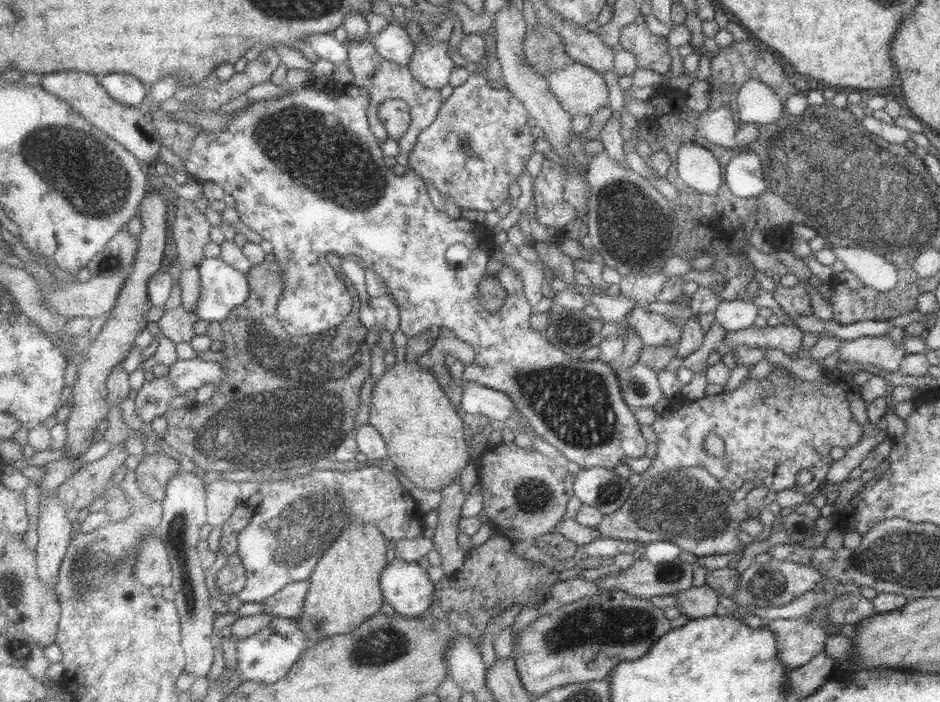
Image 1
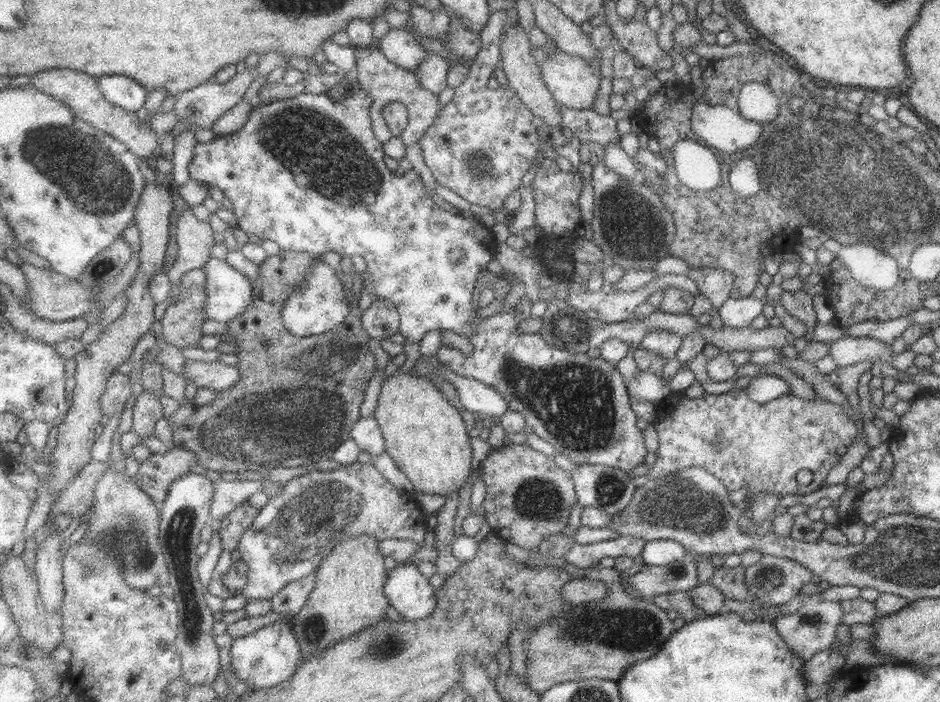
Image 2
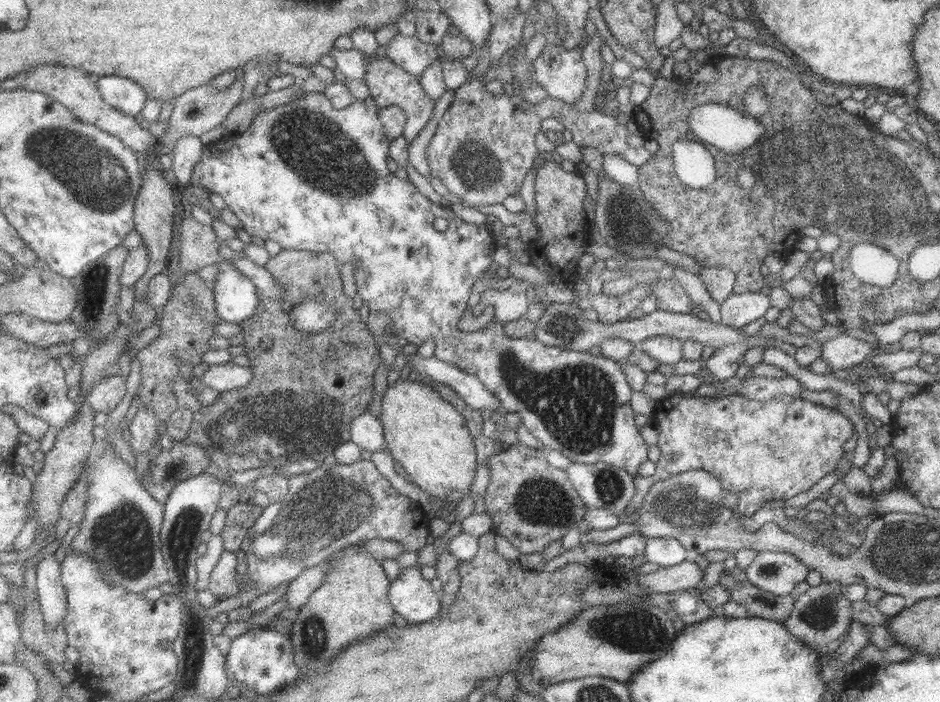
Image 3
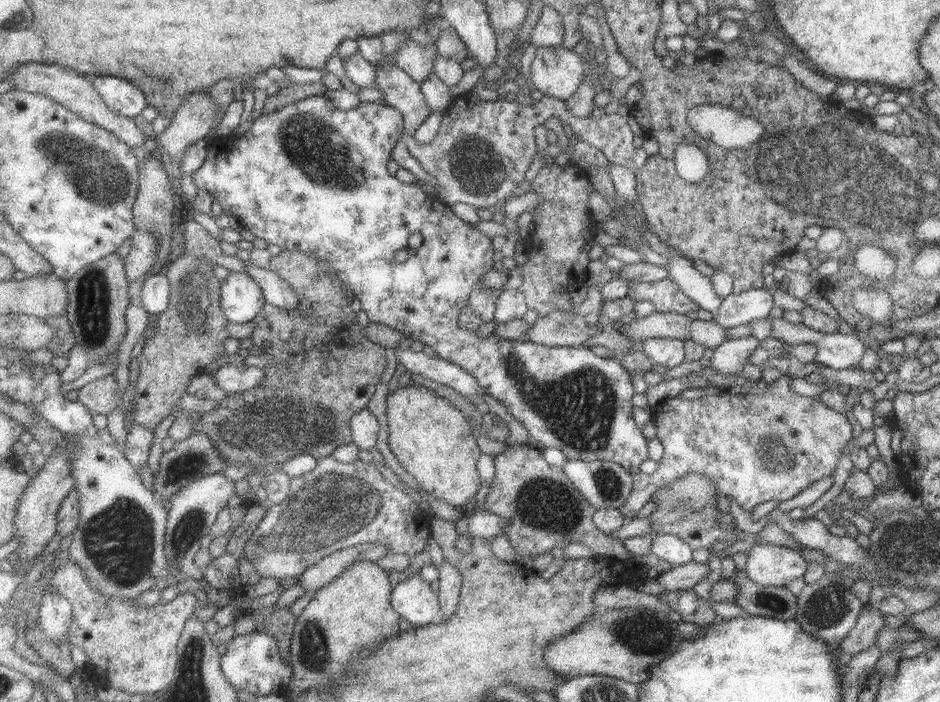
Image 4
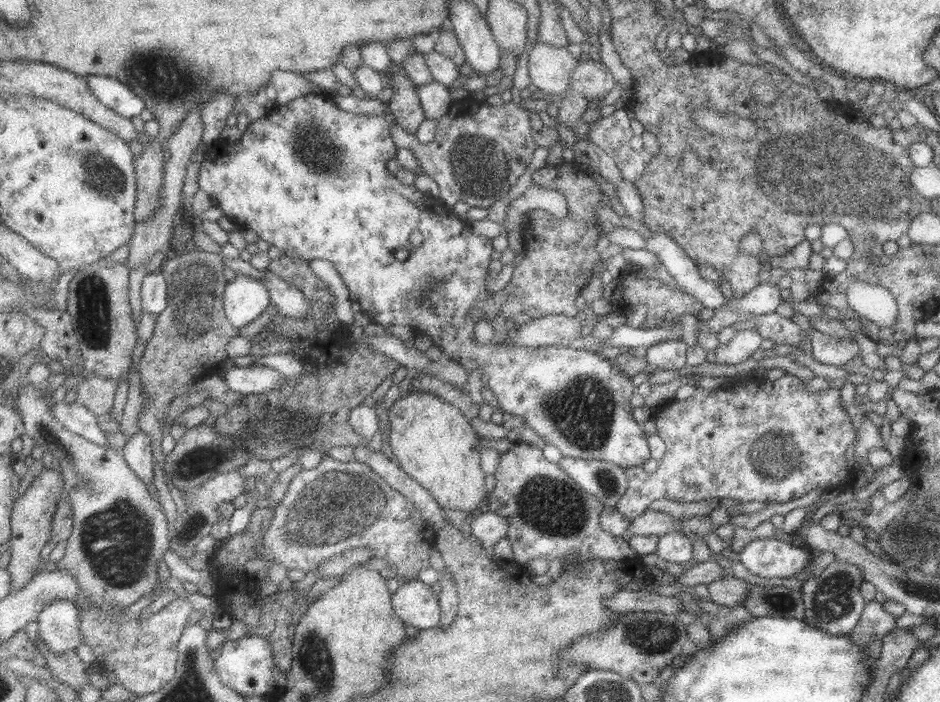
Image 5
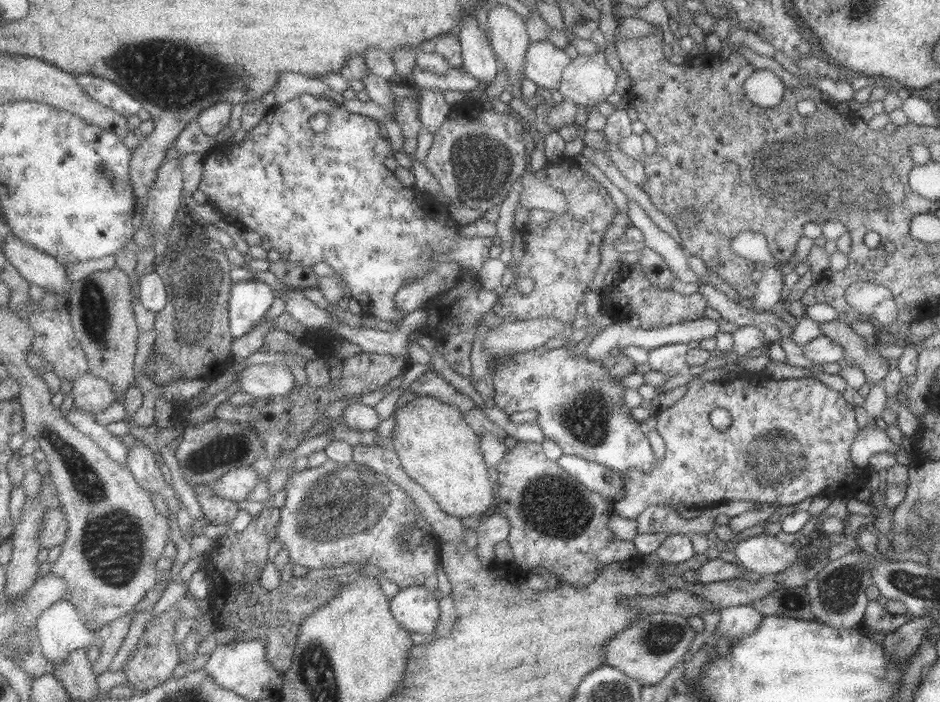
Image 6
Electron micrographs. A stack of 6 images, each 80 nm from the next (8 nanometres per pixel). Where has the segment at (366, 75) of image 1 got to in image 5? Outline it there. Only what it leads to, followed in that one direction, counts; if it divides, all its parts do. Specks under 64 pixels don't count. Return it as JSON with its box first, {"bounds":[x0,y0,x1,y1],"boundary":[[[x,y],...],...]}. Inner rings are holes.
{"bounds":[383,68,428,134],"boundary":[[[397,68],[383,75],[383,79],[386,86],[394,90],[388,105],[397,117],[398,124],[411,134],[416,134],[428,118],[418,94],[419,86],[403,70]]]}

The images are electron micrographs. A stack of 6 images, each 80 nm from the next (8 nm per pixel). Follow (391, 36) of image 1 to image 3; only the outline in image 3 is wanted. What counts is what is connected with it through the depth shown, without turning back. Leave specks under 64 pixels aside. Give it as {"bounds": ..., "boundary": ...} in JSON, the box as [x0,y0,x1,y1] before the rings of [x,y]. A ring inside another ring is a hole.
{"bounds":[383,33,439,78],"boundary":[[[399,33],[383,50],[384,55],[395,64],[402,66],[407,72],[419,78],[427,68],[439,62],[437,44],[419,40],[413,35],[403,36]]]}

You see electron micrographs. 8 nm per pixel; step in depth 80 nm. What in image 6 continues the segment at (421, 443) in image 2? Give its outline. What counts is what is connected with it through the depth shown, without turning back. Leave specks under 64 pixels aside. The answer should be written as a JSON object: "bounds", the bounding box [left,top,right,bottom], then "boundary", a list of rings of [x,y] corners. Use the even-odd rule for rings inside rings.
{"bounds":[393,396,497,516],"boundary":[[[417,396],[394,412],[393,446],[403,468],[439,503],[447,514],[480,516],[495,507],[497,485],[489,480],[481,437],[467,424],[463,411],[432,396]]]}

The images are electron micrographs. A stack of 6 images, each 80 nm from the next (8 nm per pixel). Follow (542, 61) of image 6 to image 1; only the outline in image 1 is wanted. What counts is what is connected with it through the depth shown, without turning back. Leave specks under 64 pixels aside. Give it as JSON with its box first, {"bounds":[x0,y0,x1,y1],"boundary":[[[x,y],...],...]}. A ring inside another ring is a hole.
{"bounds":[546,61,609,116],"boundary":[[[577,61],[550,72],[546,78],[555,97],[572,116],[593,116],[609,106],[602,73]]]}

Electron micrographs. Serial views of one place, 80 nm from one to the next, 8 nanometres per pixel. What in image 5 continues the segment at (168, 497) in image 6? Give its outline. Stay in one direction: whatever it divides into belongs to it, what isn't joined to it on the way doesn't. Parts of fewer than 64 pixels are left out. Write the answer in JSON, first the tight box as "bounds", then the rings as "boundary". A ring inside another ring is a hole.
{"bounds":[121,432,153,482],"boundary":[[[144,432],[128,434],[126,445],[121,450],[126,456],[130,467],[146,482],[153,480],[153,448],[151,438]]]}

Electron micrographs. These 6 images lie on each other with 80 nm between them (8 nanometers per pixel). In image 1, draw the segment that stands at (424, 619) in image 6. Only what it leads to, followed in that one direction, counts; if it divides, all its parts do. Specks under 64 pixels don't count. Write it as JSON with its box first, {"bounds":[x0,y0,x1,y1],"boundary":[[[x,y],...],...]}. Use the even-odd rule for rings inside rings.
{"bounds":[382,558,436,617],"boundary":[[[394,558],[383,572],[382,589],[386,602],[406,617],[420,617],[436,597],[436,584],[417,561]]]}

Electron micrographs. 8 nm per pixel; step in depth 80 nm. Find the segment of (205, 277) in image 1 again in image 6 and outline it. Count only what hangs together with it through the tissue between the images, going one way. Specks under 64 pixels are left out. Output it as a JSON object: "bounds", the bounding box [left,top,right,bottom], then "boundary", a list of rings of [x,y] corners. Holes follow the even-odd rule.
{"bounds":[231,278,277,338],"boundary":[[[257,278],[239,281],[231,290],[231,329],[235,338],[243,338],[263,321],[267,310],[275,302],[277,293]]]}

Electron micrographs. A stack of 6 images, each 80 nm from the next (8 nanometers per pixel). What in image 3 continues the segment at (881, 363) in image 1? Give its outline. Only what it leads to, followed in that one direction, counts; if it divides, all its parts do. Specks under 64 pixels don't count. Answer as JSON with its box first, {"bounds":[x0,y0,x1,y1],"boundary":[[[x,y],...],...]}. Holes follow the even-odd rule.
{"bounds":[821,334,878,373],"boundary":[[[840,334],[821,343],[821,358],[831,367],[832,373],[849,371],[857,364],[863,363],[878,350],[863,340]]]}

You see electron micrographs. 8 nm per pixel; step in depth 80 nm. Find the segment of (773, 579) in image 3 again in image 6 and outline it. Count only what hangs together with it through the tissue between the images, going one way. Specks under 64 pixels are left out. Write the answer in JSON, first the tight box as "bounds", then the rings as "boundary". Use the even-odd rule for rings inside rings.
{"bounds":[732,533,797,577],"boundary":[[[761,533],[735,542],[732,553],[736,562],[759,577],[779,574],[789,568],[797,558],[797,549],[788,543],[780,542],[773,535]]]}

